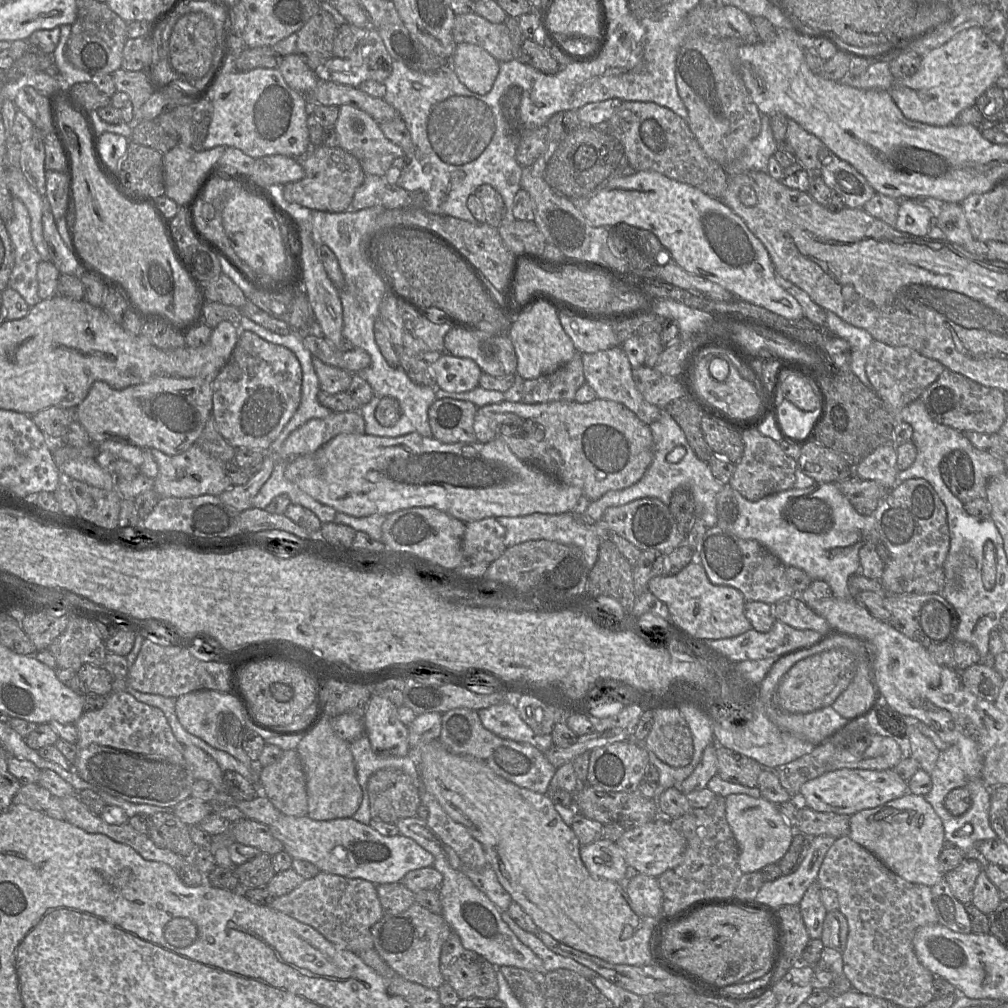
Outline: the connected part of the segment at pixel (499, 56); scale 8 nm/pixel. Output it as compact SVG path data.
M476 13L456 15L452 28L454 41L472 43L489 52L499 62L517 59L520 45L514 44L504 23L491 23Z

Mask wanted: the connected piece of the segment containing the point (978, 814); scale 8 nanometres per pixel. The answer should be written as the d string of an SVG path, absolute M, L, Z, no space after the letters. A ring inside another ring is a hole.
M918 719L917 728L923 735L930 738L940 751L936 765L930 774L932 789L924 797L942 820L945 841L950 842L959 848L966 858L979 857L978 852L976 851L976 843L978 841L995 839L998 837L991 827L989 820L991 789L981 779L983 757L963 757L959 747L948 745L931 727ZM960 787L965 787L969 791L972 799L972 805L961 816L953 816L945 808L944 801L950 791ZM965 824L971 824L973 826L972 833L969 836L955 836L954 832L962 828Z

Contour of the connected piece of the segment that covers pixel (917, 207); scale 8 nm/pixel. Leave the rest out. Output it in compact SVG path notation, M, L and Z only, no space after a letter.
M913 199L899 201L896 230L913 236L925 237L933 223L934 217L930 210L918 201Z

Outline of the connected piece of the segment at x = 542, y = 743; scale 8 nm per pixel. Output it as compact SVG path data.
M501 703L477 711L483 726L500 738L528 743L542 753L553 746L551 734L538 735L520 717L517 707Z

